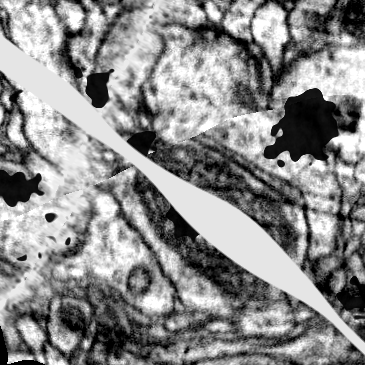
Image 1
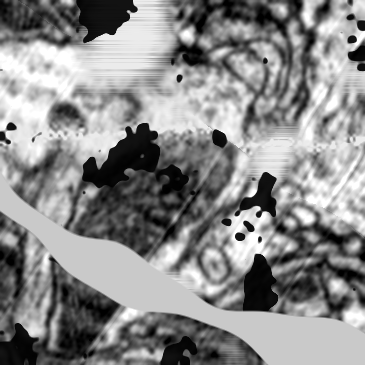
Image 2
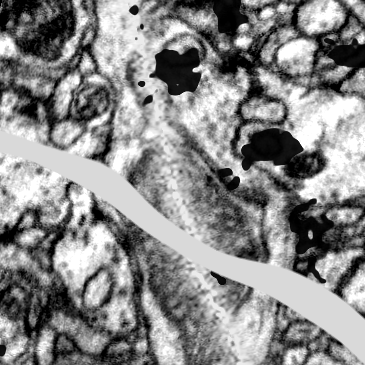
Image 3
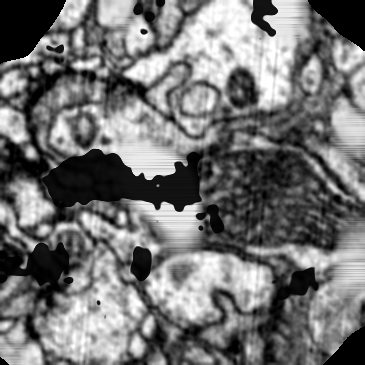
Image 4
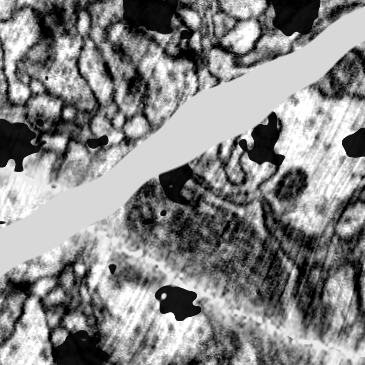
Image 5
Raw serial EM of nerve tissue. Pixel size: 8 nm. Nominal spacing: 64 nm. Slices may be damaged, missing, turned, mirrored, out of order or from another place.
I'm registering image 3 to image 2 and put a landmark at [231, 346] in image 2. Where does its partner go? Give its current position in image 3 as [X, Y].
[56, 346]

